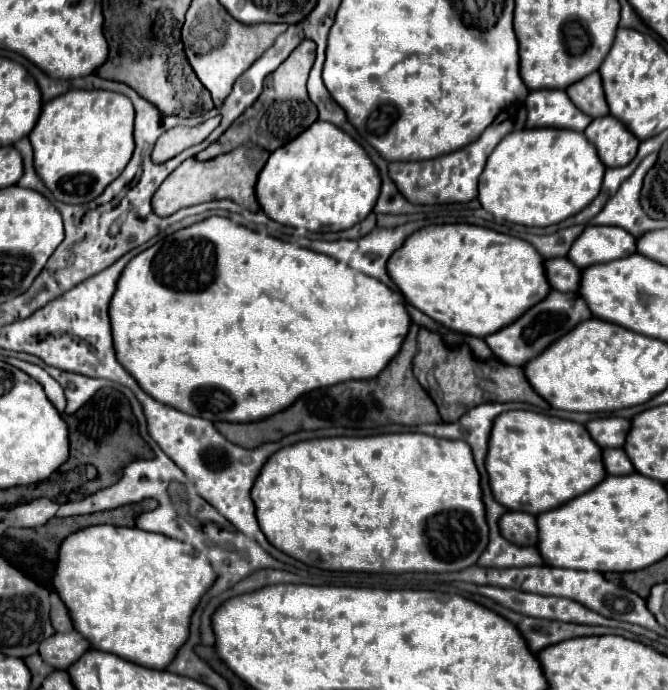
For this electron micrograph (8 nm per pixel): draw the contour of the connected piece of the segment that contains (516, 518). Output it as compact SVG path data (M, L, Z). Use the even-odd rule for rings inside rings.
M508 511L500 519L502 535L514 545L536 545L538 543L538 523L530 513Z

